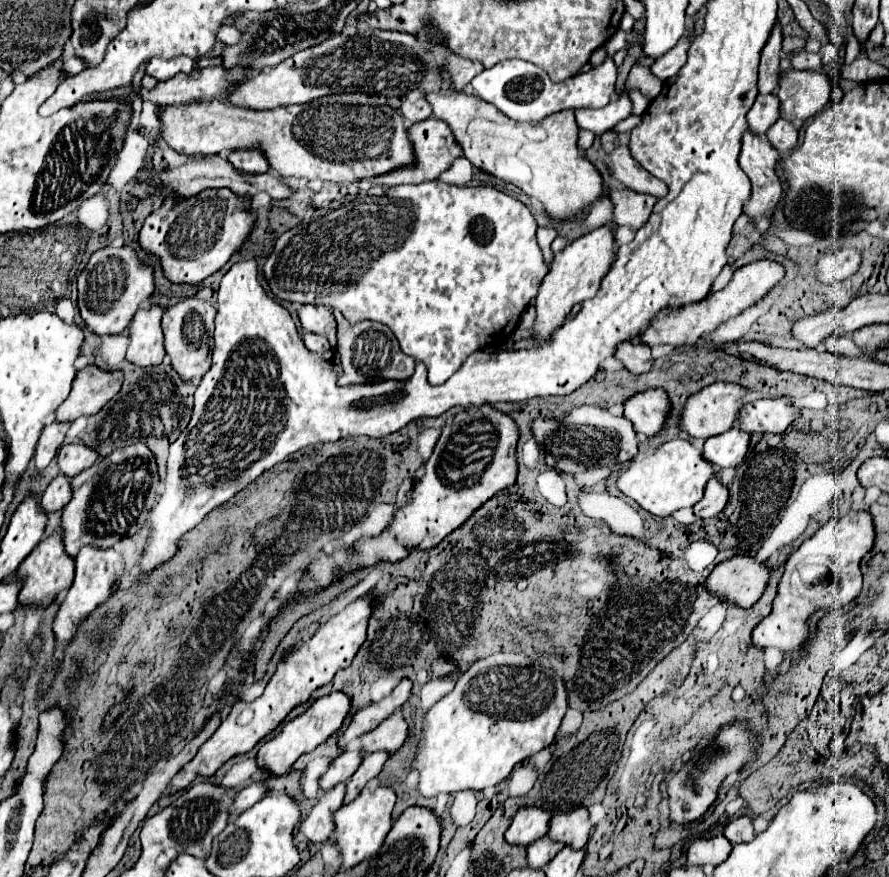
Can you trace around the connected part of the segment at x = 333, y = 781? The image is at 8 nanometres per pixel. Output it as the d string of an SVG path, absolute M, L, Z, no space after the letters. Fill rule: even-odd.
M358 748L356 750L344 750L338 758L332 760L330 768L320 778L320 788L330 790L330 788L334 788L340 782L350 780L350 776L356 772L356 768L358 768L362 758L364 756L362 756L362 752L358 752Z

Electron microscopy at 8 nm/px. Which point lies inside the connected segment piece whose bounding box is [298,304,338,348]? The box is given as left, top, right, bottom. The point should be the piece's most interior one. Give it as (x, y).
(318, 319)

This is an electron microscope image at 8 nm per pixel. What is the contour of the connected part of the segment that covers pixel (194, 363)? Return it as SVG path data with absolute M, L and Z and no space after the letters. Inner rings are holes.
M184 298L178 304L166 308L162 316L162 328L166 336L166 354L172 360L174 370L184 378L200 378L210 368L210 350L212 350L212 332L214 332L216 308L200 298Z

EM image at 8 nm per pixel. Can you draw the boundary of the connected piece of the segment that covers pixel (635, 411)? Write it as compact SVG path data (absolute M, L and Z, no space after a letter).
M662 388L634 394L624 402L624 416L632 420L634 430L646 436L658 436L670 418L670 400Z

